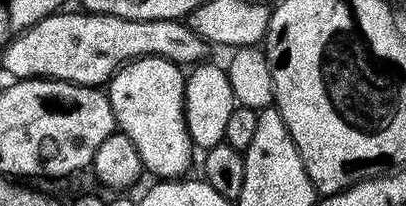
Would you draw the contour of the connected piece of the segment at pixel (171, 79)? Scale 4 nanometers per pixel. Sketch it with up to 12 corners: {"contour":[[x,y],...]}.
{"contour":[[155,55],[109,81],[117,130],[162,181],[187,174],[186,75]]}

